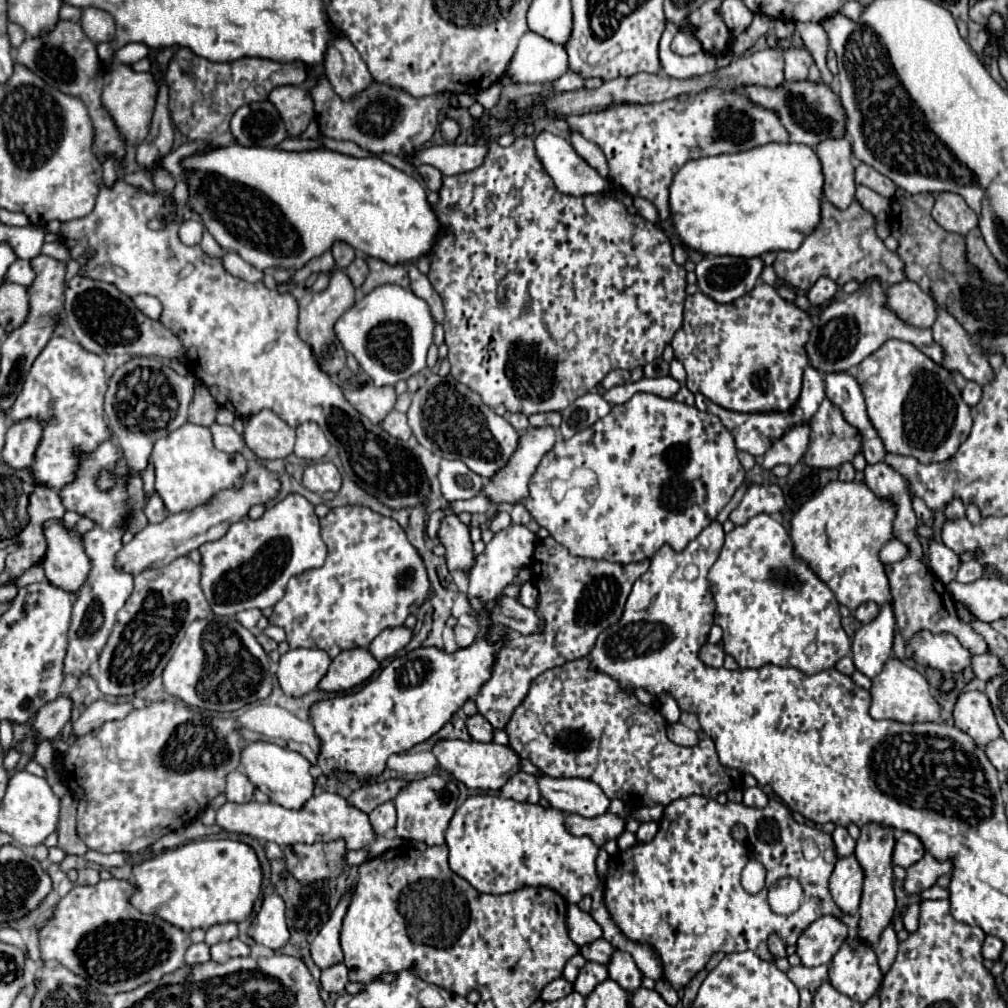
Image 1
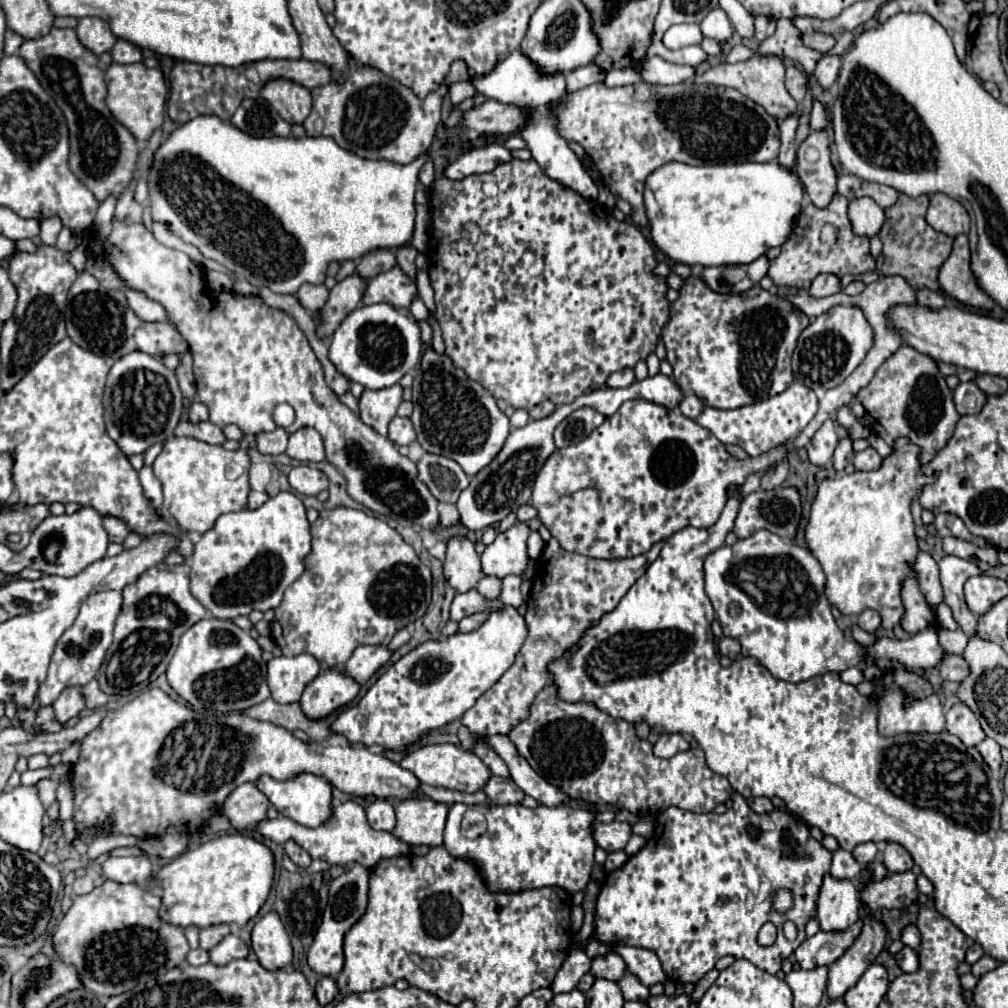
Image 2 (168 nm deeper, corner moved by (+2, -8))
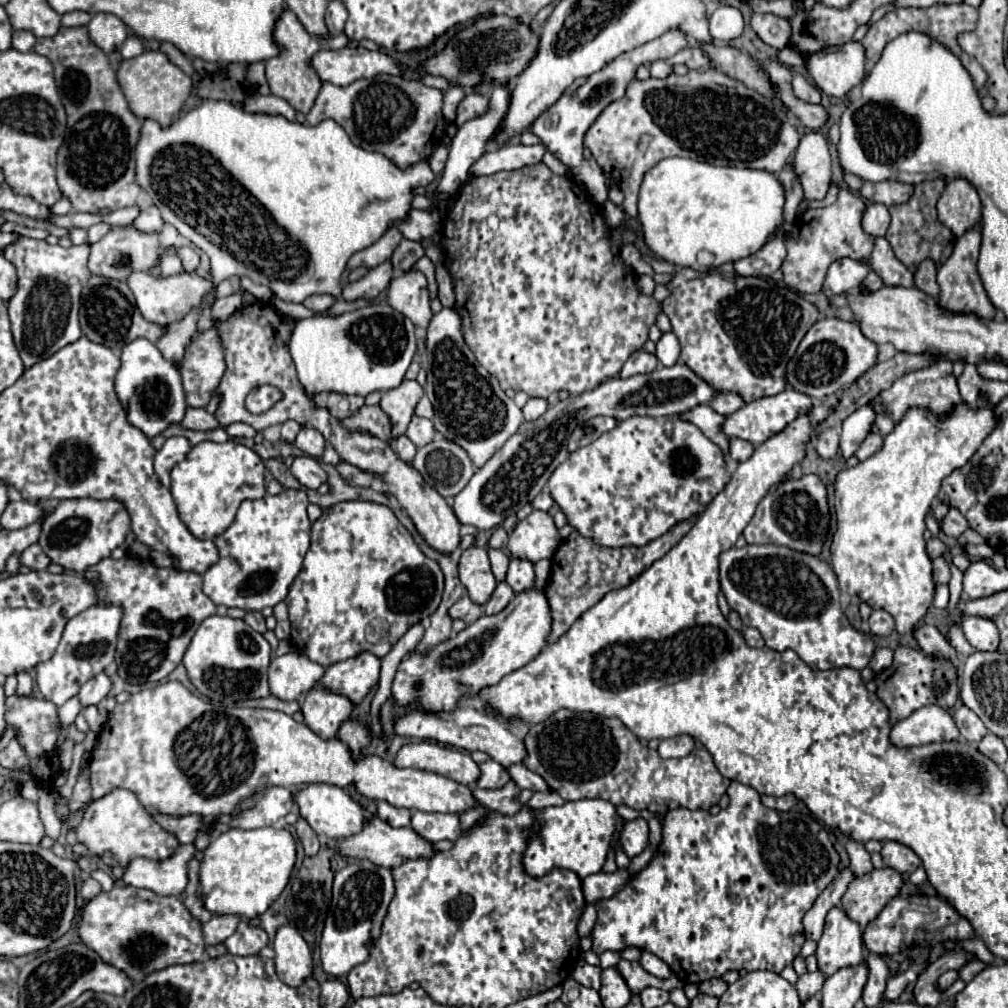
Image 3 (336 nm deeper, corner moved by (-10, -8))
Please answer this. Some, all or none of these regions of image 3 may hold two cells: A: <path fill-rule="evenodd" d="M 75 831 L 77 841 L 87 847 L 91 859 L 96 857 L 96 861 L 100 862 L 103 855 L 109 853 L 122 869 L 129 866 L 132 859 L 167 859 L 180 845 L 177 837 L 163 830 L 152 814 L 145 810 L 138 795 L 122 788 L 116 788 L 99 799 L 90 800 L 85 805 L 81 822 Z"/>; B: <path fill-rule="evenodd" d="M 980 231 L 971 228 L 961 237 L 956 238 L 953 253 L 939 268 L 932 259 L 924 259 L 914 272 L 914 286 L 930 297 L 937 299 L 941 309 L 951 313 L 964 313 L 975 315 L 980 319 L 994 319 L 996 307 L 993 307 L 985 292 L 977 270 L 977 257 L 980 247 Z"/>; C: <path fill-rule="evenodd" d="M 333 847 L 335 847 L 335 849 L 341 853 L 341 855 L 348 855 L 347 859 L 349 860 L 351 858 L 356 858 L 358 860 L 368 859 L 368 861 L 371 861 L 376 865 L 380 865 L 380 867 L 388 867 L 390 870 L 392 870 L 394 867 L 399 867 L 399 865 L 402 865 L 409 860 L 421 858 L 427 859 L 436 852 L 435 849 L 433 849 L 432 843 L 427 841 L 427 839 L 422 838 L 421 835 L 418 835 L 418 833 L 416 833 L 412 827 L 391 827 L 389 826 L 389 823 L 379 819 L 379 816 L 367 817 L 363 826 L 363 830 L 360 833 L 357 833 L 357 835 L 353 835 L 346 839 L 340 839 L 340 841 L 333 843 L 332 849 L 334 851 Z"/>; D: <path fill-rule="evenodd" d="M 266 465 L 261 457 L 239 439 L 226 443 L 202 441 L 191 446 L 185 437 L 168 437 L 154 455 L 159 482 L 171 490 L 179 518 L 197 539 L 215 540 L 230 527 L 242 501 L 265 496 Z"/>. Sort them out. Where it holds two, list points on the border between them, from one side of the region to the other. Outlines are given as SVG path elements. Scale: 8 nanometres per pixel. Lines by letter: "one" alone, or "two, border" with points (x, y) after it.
A: one
B: two, border (938, 268), (935, 274), (935, 280), (939, 289), (937, 298)
C: one
D: two, border (192, 447), (170, 470), (170, 487)

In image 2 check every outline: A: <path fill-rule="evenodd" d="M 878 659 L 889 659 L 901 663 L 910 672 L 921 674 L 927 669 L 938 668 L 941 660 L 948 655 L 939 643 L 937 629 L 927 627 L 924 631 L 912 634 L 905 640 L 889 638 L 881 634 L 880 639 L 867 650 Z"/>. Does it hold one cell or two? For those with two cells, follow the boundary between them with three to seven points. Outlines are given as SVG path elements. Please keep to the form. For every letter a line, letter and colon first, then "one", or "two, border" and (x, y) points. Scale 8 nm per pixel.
A: one

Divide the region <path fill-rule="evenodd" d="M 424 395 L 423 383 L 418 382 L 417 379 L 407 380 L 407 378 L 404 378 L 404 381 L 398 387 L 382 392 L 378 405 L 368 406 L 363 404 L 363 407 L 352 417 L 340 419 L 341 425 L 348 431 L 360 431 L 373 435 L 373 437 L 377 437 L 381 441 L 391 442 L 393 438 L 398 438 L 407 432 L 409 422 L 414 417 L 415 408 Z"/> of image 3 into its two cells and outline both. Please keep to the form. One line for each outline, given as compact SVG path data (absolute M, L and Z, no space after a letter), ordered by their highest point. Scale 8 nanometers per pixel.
M404 378L398 387L382 392L379 405L389 416L393 438L398 438L407 432L415 408L424 395L423 383L418 382L417 379L407 380L407 378Z
M363 404L355 415L340 419L340 422L345 429L351 432L360 431L386 442L391 442L393 439L389 416L385 414L379 404L372 406Z

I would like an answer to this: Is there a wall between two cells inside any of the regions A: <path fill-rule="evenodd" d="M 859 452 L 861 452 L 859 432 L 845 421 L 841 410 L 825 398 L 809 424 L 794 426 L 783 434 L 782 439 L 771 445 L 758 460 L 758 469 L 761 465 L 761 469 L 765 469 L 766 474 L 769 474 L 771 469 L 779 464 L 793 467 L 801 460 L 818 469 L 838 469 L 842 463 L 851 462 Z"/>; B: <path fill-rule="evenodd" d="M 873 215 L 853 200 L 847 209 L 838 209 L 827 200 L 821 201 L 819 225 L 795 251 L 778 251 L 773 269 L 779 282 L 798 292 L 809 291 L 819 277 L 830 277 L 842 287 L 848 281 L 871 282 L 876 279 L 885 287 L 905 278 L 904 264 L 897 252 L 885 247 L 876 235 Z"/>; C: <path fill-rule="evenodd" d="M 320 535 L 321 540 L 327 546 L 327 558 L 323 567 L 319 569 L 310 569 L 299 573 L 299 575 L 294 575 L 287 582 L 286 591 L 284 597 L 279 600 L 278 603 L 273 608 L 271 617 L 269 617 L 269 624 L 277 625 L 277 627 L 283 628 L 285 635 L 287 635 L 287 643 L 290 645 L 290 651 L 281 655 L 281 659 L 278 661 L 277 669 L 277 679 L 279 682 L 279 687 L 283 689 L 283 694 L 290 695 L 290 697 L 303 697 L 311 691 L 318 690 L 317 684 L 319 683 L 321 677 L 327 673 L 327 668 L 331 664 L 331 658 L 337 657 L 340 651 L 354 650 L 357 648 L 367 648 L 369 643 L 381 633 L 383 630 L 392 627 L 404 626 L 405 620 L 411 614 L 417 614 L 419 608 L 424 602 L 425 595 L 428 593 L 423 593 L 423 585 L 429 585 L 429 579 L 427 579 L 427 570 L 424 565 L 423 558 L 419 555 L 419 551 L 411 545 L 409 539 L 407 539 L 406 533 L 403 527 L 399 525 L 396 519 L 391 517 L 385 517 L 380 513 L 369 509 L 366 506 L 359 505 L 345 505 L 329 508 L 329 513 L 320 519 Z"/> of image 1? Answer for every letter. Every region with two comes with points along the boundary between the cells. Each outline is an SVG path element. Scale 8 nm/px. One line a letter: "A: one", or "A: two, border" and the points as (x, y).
A: two, border (808, 424), (809, 441), (803, 459)
B: one
C: two, border (291, 649), (316, 647), (324, 650), (332, 657)

